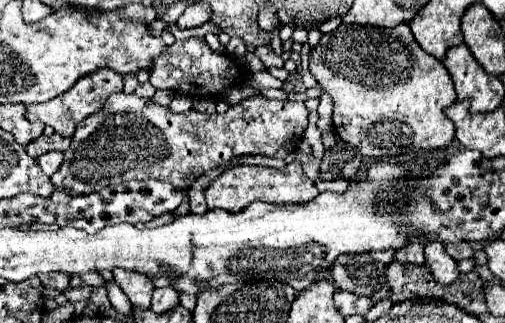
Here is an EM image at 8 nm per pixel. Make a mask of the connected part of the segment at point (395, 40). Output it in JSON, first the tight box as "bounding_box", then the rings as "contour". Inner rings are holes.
{"bounding_box":[310,24,456,160],"contour":[[[340,24],[334,32],[324,34],[318,46],[312,48],[310,72],[334,100],[332,120],[336,134],[344,142],[356,146],[364,158],[376,160],[398,154],[412,154],[420,148],[436,150],[446,148],[454,140],[454,122],[444,114],[444,108],[456,102],[452,78],[438,58],[432,58],[418,46],[408,24],[400,24],[392,30]]]}

